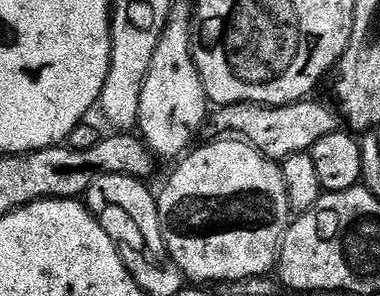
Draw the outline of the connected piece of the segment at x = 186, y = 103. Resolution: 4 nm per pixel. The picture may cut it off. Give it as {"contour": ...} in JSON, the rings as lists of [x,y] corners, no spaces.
{"contour":[[[169,21],[164,33],[160,35],[160,42],[156,45],[150,68],[144,77],[140,93],[138,134],[153,155],[159,157],[160,154],[164,158],[172,158],[180,153],[183,155],[189,149],[188,141],[195,136],[196,129],[203,122],[205,125],[210,110],[191,49],[192,31],[189,23]]]}

